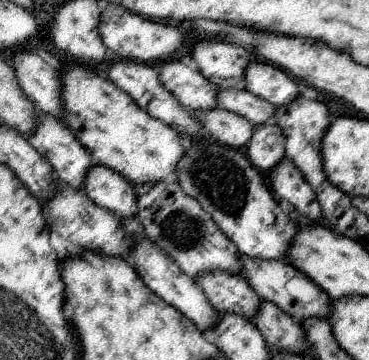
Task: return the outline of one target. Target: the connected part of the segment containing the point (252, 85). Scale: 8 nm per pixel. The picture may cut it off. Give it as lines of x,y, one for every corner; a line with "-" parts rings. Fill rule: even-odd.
260,58
251,61
245,75
246,89
253,95
269,101
276,108
291,103
303,90
289,73

